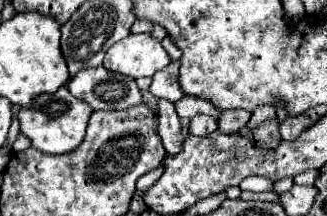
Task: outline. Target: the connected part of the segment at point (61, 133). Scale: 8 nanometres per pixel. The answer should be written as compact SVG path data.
M61 87L51 95L47 93L39 95L31 109L19 109L21 133L25 133L31 139L31 145L43 153L53 153L53 155L71 153L85 139L85 129L91 113L93 109L87 107L87 103L83 103L81 99L75 99L67 87Z

